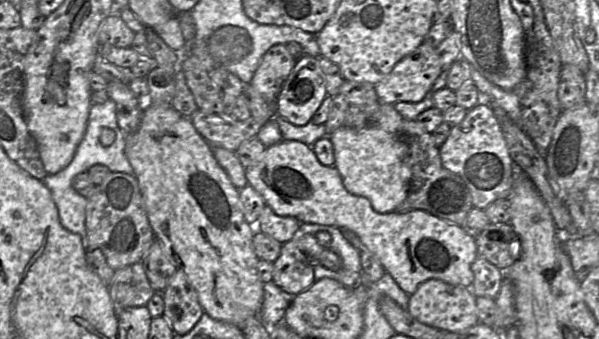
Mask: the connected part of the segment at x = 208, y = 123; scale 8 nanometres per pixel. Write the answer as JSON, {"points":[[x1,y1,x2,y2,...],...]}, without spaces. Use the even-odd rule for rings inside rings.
{"points":[[197,109,189,119,211,146,219,146,234,152,245,140,256,136,263,126,252,116,239,121,227,111,212,113]]}

